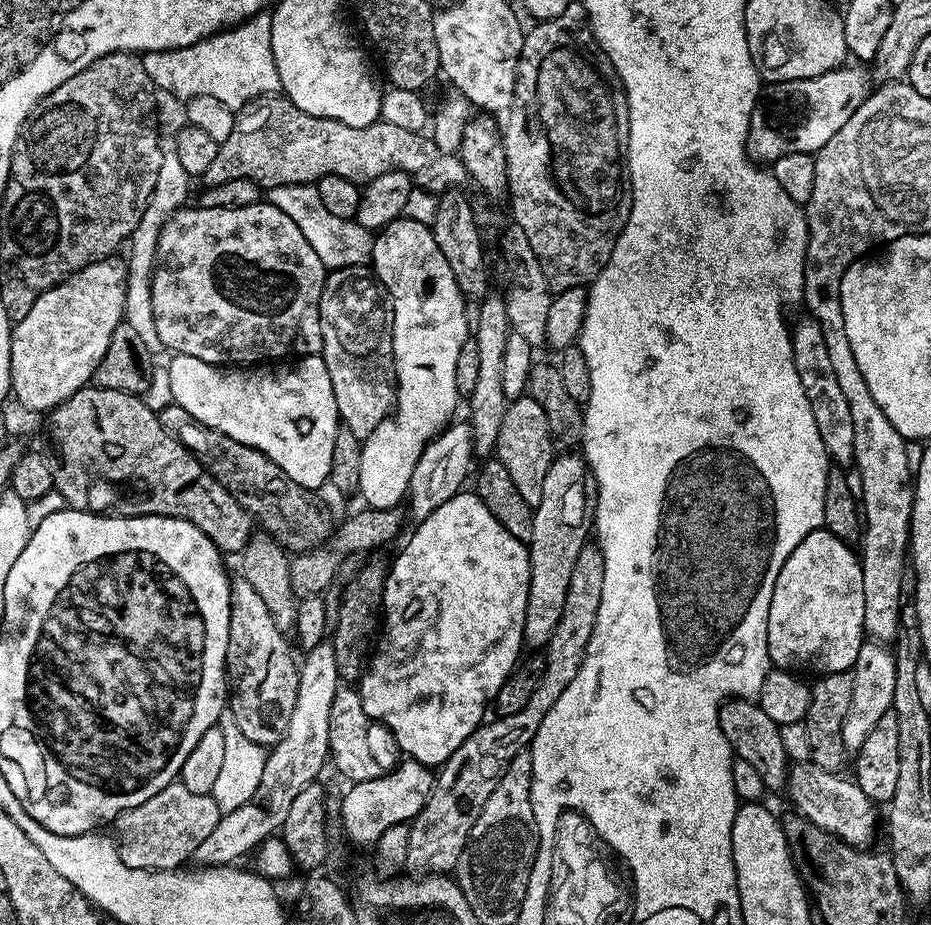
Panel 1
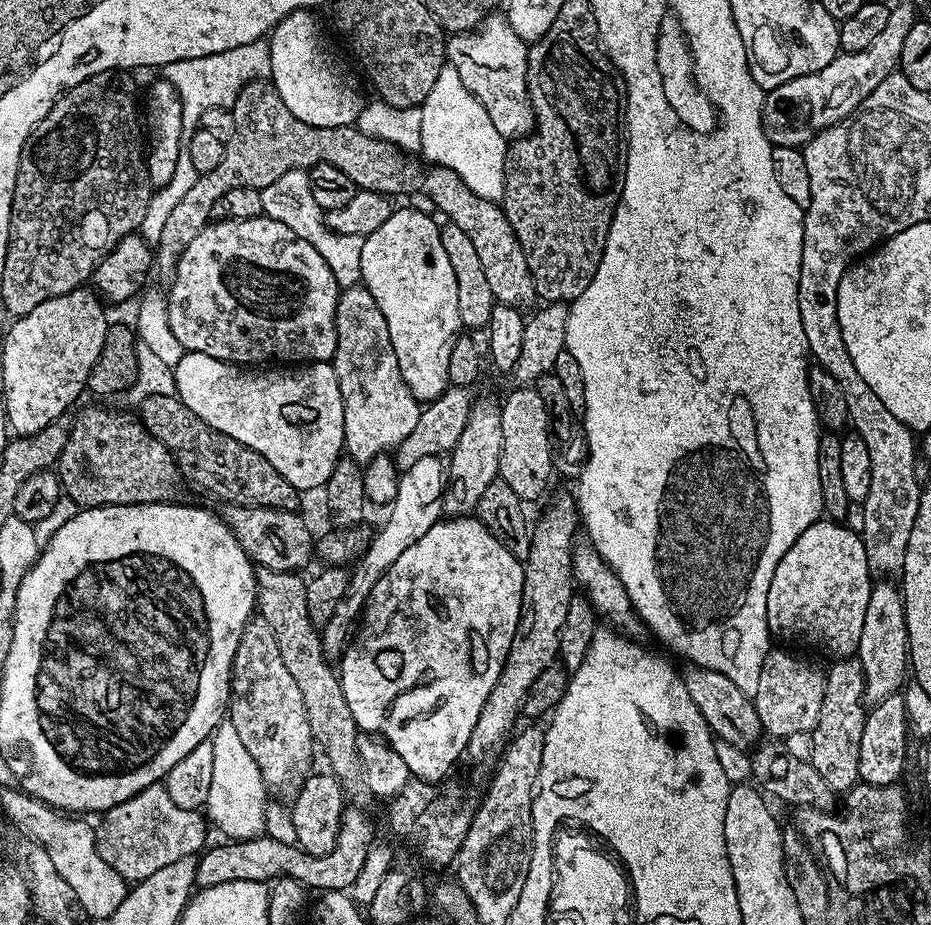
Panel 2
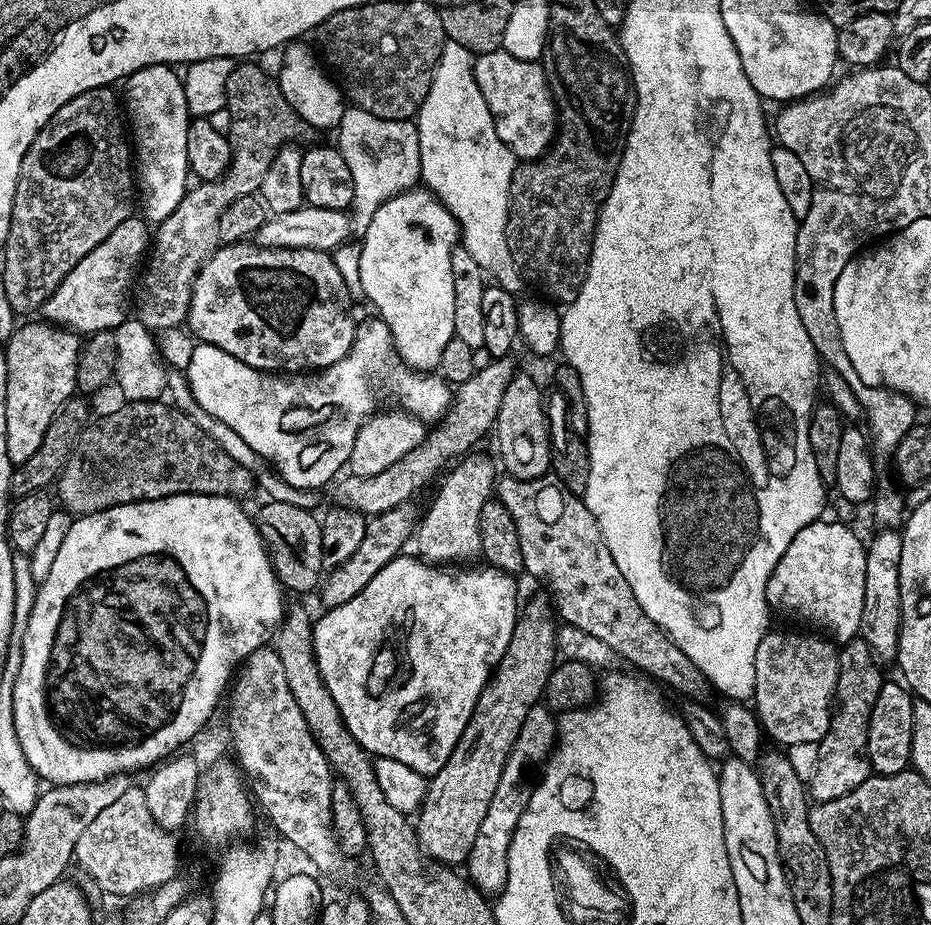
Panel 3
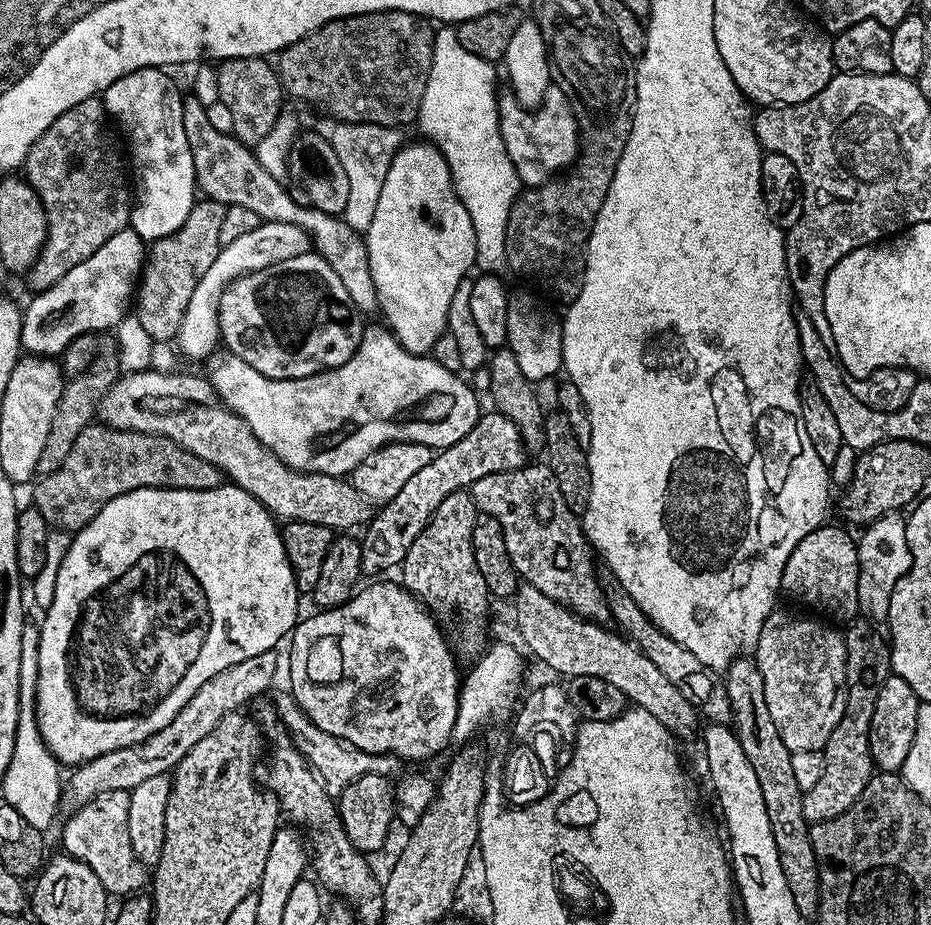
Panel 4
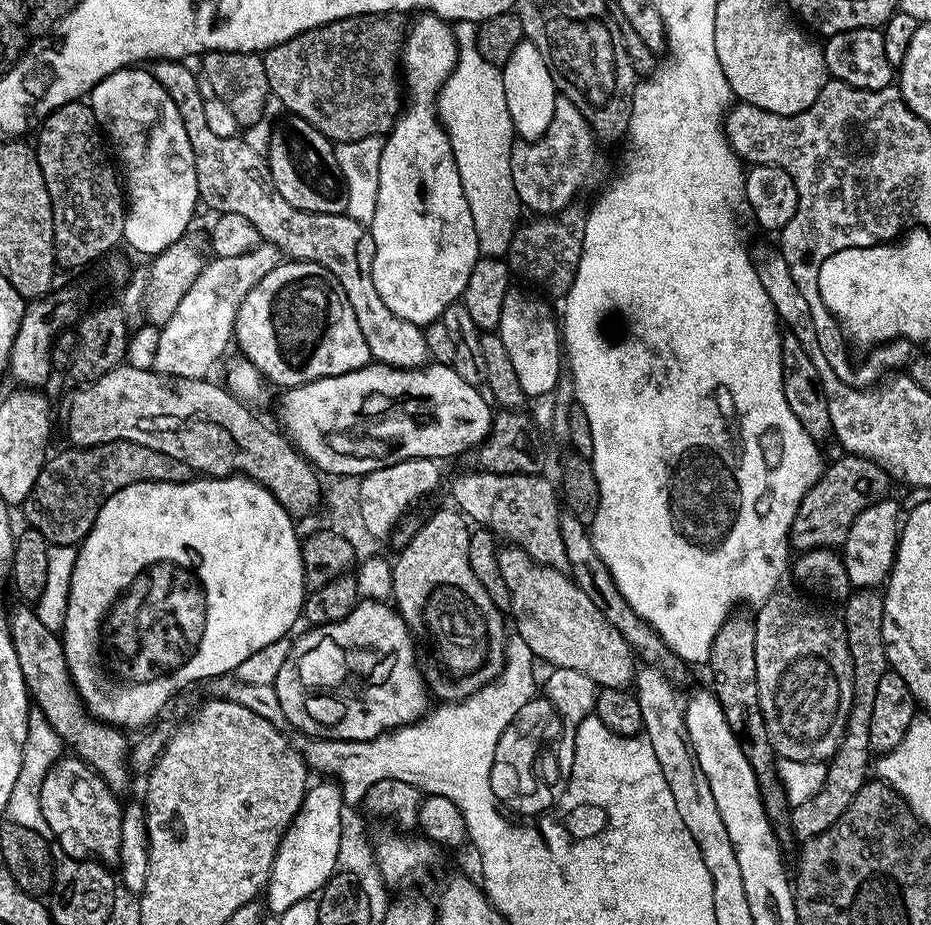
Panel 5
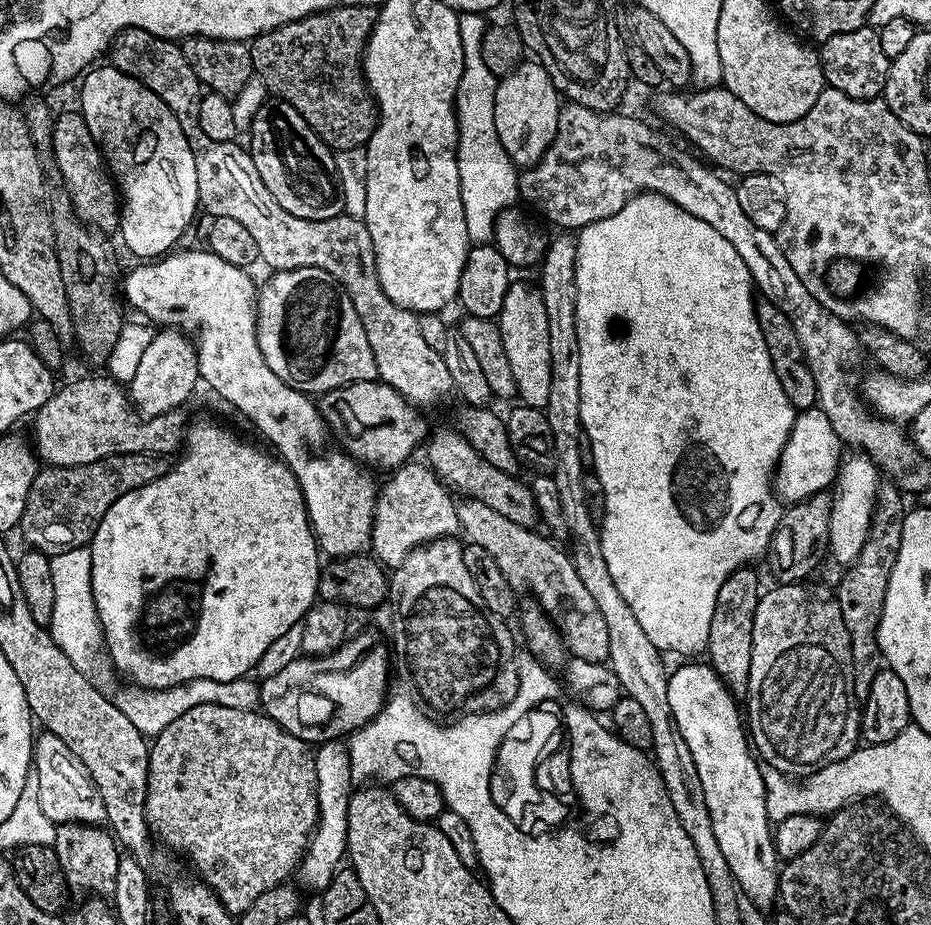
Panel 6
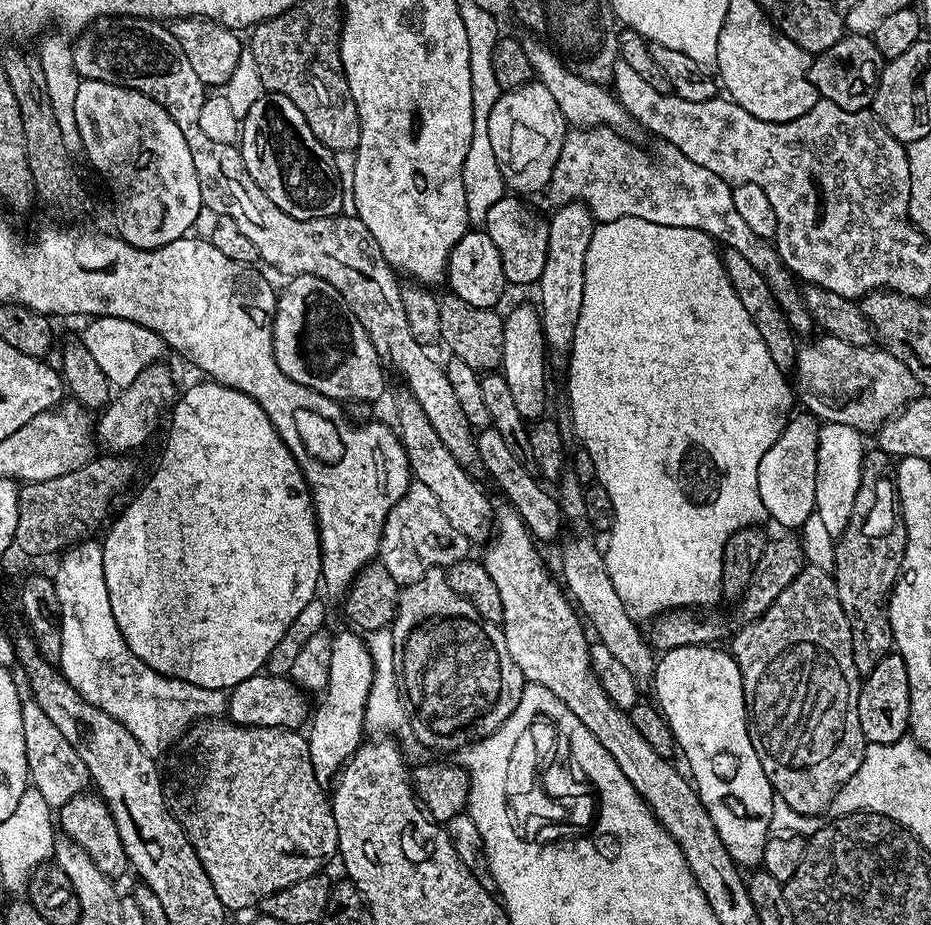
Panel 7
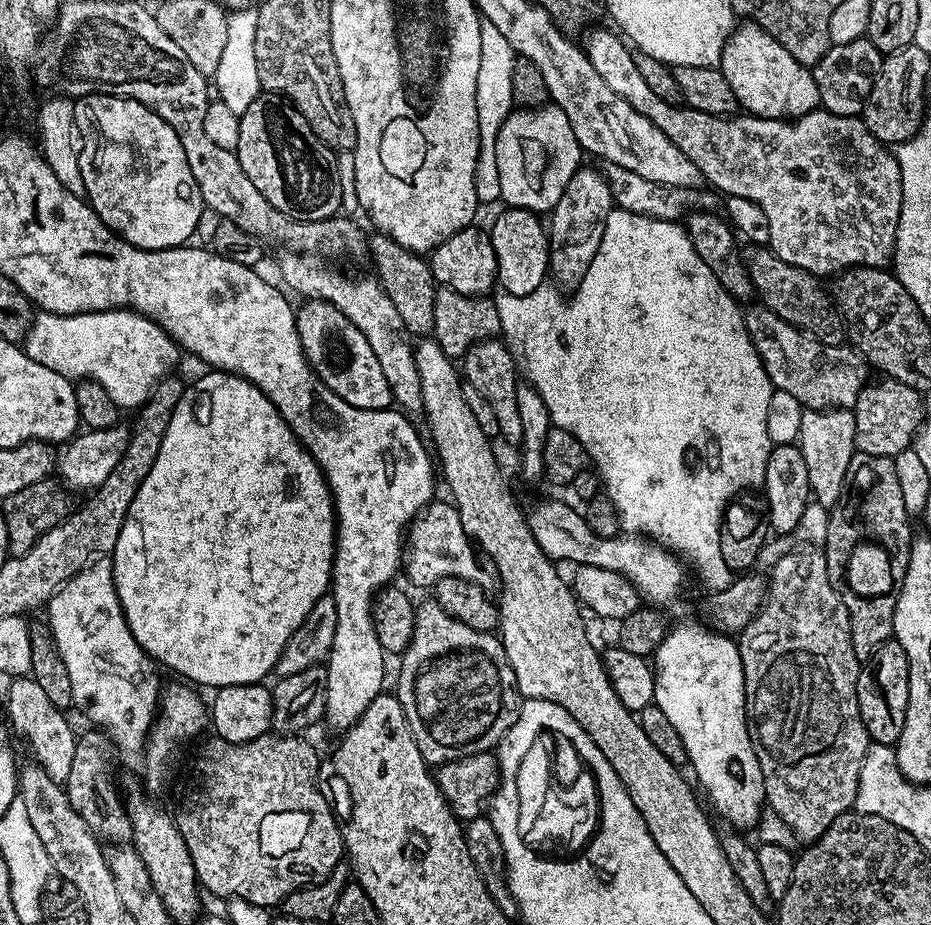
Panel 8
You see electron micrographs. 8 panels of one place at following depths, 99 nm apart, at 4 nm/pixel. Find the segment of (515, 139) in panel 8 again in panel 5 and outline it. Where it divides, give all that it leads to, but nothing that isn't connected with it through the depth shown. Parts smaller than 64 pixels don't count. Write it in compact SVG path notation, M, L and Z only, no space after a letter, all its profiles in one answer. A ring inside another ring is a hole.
M526 38L521 40L518 46L514 46L514 54L510 54L510 58L502 66L502 71L502 86L506 90L506 110L510 110L515 135L524 142L541 140L550 126L550 118L554 118L554 106L558 95L552 68L546 62L546 58L542 58L542 50L538 50L538 46L534 46L534 42Z

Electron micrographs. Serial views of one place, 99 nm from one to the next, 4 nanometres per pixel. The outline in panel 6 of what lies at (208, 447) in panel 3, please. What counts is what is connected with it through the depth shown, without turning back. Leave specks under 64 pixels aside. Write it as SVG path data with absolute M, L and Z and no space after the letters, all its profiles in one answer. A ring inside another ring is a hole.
M131 452L73 468L41 467L30 486L26 510L22 510L18 525L18 532L28 543L25 545L49 554L91 545L106 510L122 494L130 494L130 490L138 490L168 473L170 464L164 460L160 454Z

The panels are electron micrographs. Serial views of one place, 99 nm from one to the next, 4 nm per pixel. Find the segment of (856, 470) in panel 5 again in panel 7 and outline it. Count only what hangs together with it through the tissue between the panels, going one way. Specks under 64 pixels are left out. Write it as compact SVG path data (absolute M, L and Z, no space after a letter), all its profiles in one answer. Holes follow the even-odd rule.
M792 534L780 535L784 536L778 537L777 540L769 539L765 543L762 558L758 558L758 562L754 566L750 586L746 586L740 599L735 601L733 608L736 609L729 614L728 620L724 616L708 616L704 620L703 614L700 613L703 611L699 607L672 608L668 612L660 612L657 616L652 617L646 628L648 645L660 654L687 644L712 646L717 642L727 641L745 624L753 624L776 601L778 594L782 594L782 590L786 590L786 586L790 586L790 582L794 582L794 578L806 567L801 541Z

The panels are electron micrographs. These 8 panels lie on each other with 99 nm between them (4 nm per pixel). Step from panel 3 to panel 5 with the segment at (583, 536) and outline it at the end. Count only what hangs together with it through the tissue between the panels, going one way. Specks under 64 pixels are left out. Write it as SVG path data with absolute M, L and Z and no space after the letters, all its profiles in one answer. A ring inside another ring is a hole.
M475 470L476 472L464 472L452 484L452 496L455 507L468 517L473 525L483 526L499 537L505 536L509 545L521 548L534 562L539 564L565 569L568 566L567 552L560 532L559 520L562 511L560 496L555 486L546 478L547 475L534 476L503 476L487 470Z

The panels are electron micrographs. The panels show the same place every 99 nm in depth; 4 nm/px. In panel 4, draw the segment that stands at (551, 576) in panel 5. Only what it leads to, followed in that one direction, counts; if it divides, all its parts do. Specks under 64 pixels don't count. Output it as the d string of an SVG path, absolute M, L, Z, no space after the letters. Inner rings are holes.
M521 583L517 587L514 603L516 603L516 628L520 631L525 646L550 669L561 672L564 678L589 675L602 678L603 681L618 686L625 694L628 702L637 708L644 708L650 714L654 714L654 718L658 718L658 722L662 722L673 737L680 739L681 736L682 739L688 740L696 731L696 735L701 731L702 717L697 712L696 707L690 702L686 702L686 698L682 698L682 694L678 694L678 686L674 686L662 674L662 670L658 670L658 667L650 661L648 656L644 655L629 639L613 629L610 631L604 628L606 626L597 621L577 615L567 606L558 604L546 594L542 594L542 590L534 590L534 586L529 584Z

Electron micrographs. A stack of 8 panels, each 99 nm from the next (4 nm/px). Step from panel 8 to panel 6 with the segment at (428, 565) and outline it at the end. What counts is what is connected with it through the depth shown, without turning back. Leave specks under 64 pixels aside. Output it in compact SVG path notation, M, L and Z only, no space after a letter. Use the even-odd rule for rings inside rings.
M412 463L401 464L378 488L370 552L388 570L399 566L415 548L432 540L455 537L460 532L457 503L452 500L444 481L427 463Z

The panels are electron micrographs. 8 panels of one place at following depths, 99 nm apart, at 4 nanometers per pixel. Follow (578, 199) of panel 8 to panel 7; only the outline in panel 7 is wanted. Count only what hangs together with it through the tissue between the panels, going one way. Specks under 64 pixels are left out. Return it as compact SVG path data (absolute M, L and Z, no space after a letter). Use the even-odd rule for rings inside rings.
M561 204L548 220L549 249L546 252L546 264L538 283L540 304L538 311L544 327L544 343L553 357L567 357L572 350L574 330L578 326L578 314L582 314L582 294L586 294L586 250L590 250L590 238L594 234L597 221L592 219L592 211L585 204Z

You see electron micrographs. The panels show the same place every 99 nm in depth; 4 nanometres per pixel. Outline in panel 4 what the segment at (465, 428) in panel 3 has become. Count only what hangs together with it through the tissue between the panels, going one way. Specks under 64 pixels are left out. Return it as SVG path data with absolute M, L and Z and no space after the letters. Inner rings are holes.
M183 370L121 375L100 399L98 416L109 428L165 436L198 454L198 458L214 465L281 521L314 522L333 530L356 530L352 528L367 525L374 515L373 505L347 479L299 472L286 466L246 426L241 416L217 402L212 383L203 375L187 376Z

